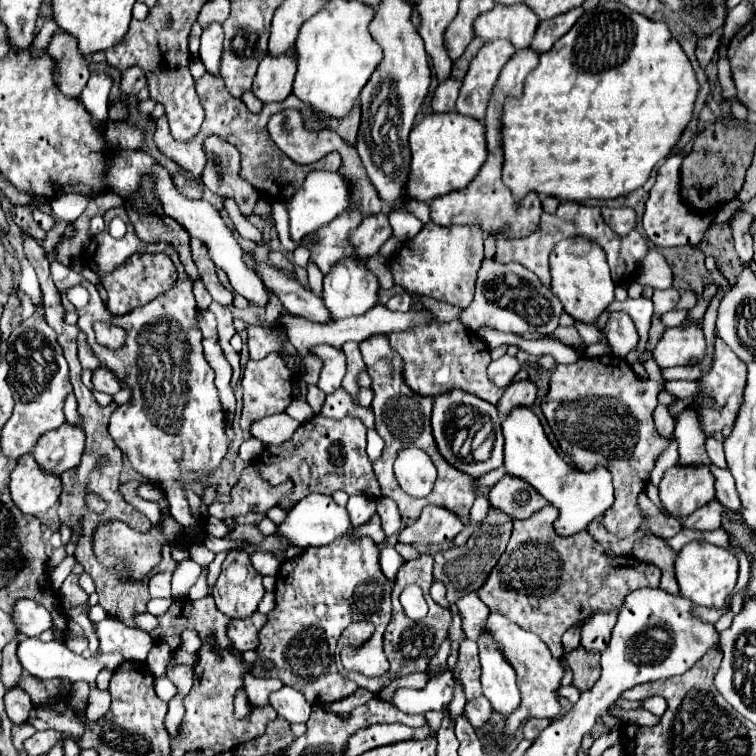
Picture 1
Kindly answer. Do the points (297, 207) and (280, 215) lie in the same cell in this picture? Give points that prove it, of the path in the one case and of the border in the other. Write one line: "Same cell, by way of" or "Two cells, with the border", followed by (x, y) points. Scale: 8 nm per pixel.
Two cells, with the border (285, 201), (285, 205), (288, 209), (288, 214), (290, 217), (290, 238), (292, 238), (294, 242), (298, 242), (300, 244)

